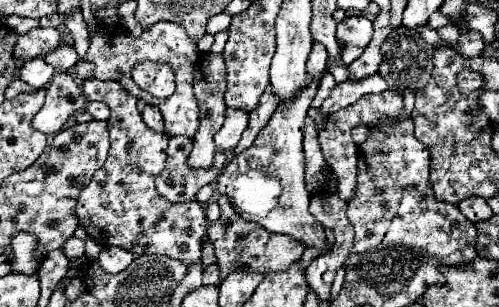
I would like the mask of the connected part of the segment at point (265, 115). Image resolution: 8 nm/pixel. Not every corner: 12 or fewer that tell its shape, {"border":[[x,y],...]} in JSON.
{"border":[[272,90],[260,98],[242,134],[242,150],[252,146],[258,132],[276,110]]}

